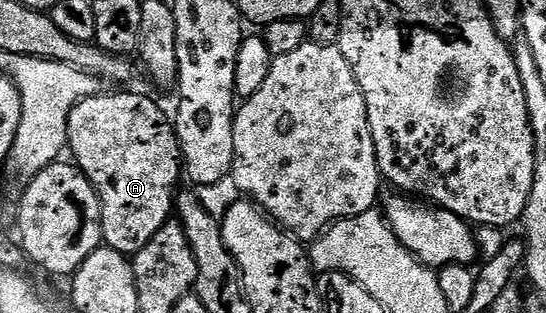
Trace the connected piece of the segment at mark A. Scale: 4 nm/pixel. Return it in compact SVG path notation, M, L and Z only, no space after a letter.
M119 89L116 95L106 95L100 93L83 99L73 109L73 113L69 113L69 125L67 126L67 147L69 148L70 158L76 167L82 171L84 177L93 185L93 189L99 198L99 211L103 214L103 243L108 247L117 249L117 253L134 257L141 249L145 249L145 245L149 245L149 241L153 241L153 237L160 231L164 225L172 218L173 208L177 203L177 190L175 186L179 183L179 175L181 179L181 156L179 154L179 138L175 136L175 124L167 115L150 99L147 95L134 95L131 91L123 91L127 89Z

